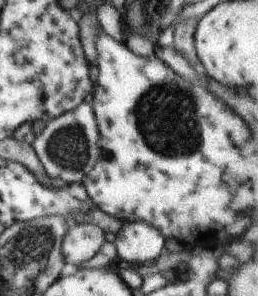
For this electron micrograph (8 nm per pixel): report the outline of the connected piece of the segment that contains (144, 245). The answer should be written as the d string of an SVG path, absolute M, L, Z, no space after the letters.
M124 222L116 235L117 255L132 265L142 266L142 263L158 261L163 257L165 237L158 228L146 222Z

